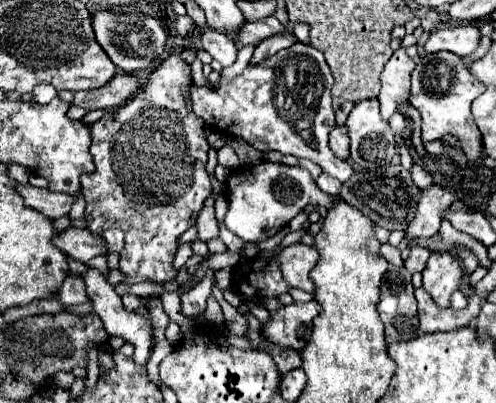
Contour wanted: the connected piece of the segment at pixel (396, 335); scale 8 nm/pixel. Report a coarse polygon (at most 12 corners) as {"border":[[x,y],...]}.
{"border":[[407,268],[385,272],[377,310],[387,344],[417,338]]}

